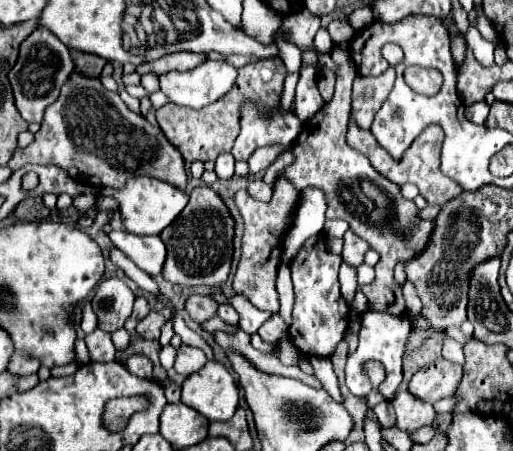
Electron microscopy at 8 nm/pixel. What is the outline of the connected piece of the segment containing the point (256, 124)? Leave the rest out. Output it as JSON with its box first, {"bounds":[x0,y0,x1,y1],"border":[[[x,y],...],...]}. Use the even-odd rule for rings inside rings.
{"bounds":[231,103,303,161],"border":[[[247,103],[241,109],[241,133],[235,139],[231,153],[235,159],[247,161],[257,147],[272,144],[291,146],[301,133],[301,127],[303,123],[295,117],[293,111],[281,113],[279,107],[275,107],[271,111],[271,119],[263,119],[259,109]]]}

